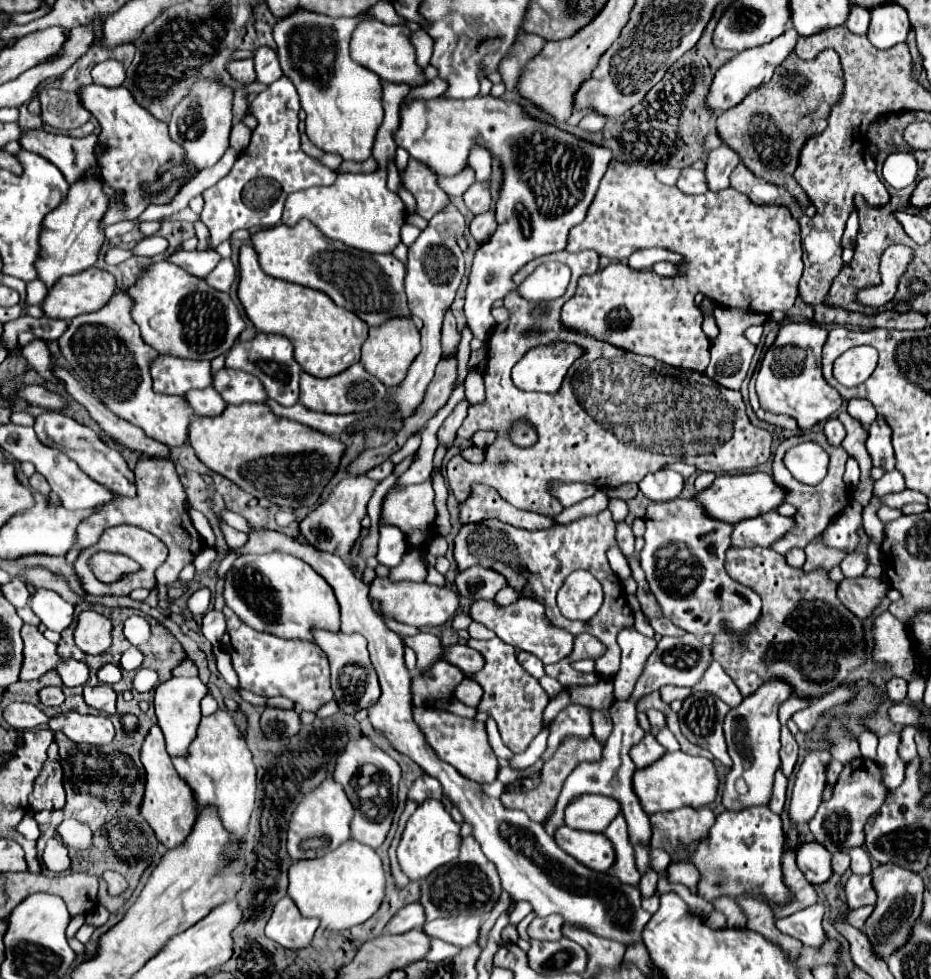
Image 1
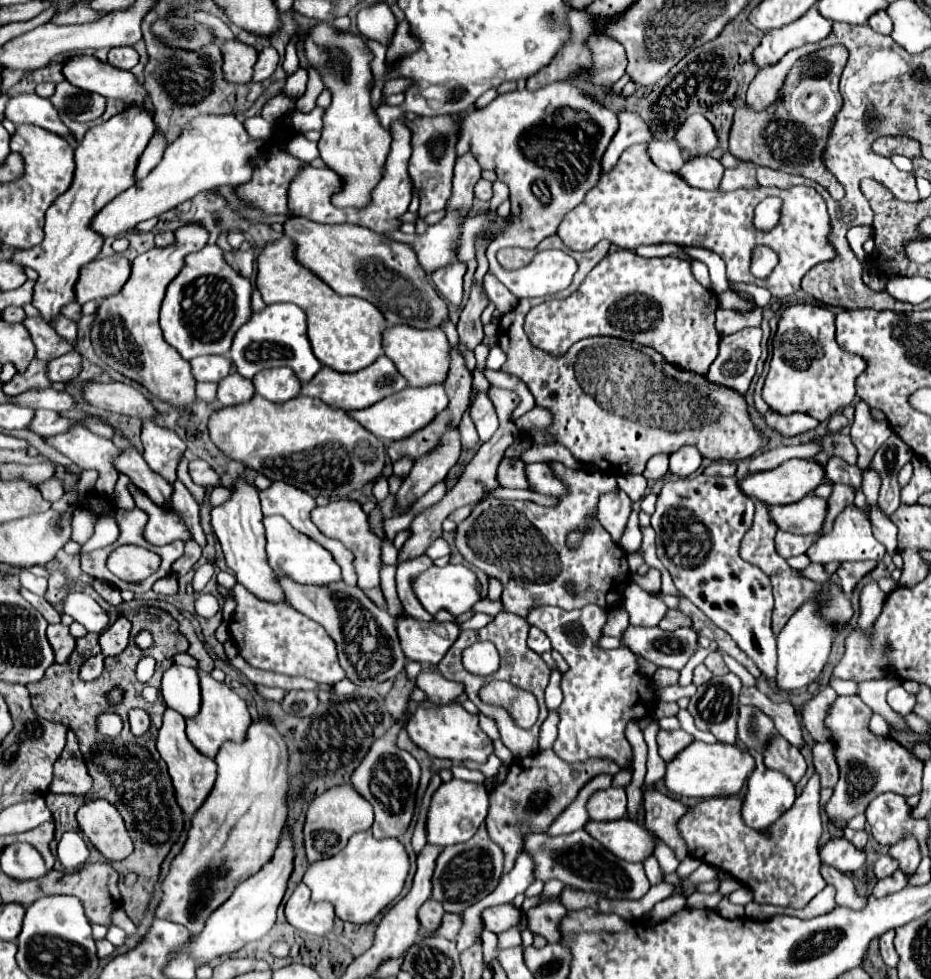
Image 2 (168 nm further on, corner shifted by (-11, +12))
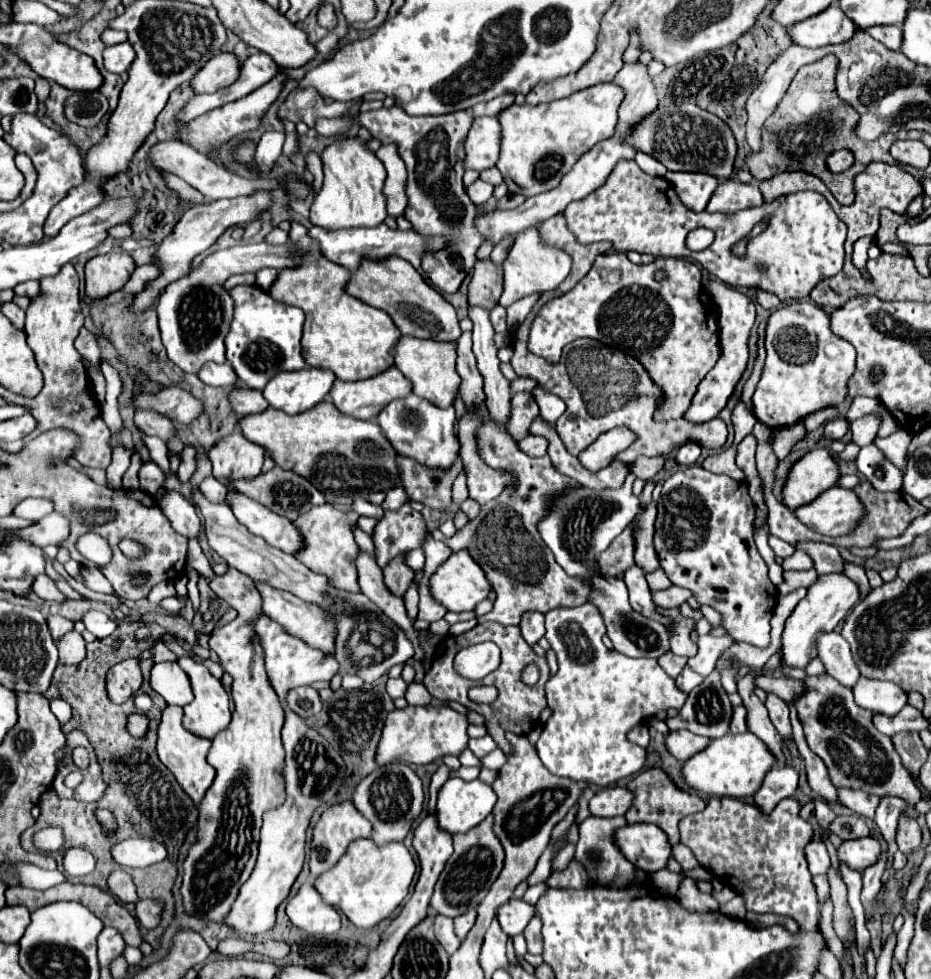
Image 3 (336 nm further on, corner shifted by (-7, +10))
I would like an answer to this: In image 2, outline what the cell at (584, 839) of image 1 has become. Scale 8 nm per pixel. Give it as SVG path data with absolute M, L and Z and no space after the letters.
M630 819L590 821L584 829L588 835L594 835L594 839L598 839L610 853L632 863L642 863L654 851L654 837Z

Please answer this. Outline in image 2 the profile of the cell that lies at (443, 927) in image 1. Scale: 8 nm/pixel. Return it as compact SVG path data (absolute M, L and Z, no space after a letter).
M510 903L508 905L496 905L496 907L488 907L482 911L480 915L484 929L500 933L512 925L518 925L520 921L520 909L514 909Z

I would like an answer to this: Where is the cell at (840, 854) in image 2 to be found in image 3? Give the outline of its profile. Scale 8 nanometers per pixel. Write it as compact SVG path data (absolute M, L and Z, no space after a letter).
M860 837L854 841L844 841L838 849L838 857L850 865L850 869L866 869L874 865L882 855L880 841L876 837Z

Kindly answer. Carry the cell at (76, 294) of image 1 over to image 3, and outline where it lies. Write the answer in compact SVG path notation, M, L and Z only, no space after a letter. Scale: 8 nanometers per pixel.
M106 253L86 263L86 295L92 299L104 299L114 291L120 291L136 263L128 253Z

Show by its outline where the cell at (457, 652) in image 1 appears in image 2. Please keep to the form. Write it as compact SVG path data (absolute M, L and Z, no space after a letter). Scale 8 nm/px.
M402 615L396 629L406 657L420 663L440 663L442 655L446 655L450 643L458 639L460 633L456 623L422 623L410 615Z

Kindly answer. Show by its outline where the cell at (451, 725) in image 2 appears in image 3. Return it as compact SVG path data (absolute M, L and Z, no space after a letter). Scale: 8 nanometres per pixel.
M406 705L404 709L394 709L388 713L384 721L382 737L376 749L376 765L382 767L392 761L424 765L442 759L444 755L458 755L468 745L466 727L468 727L466 715L446 705L420 705L420 707Z

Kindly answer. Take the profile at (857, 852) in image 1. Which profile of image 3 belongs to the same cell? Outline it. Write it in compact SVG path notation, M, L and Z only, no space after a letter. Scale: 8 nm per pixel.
M786 703L786 705L788 705L788 709L790 709L790 721L792 721L792 729L794 729L794 741L796 741L796 745L798 745L798 751L800 751L804 763L806 763L806 773L808 773L808 783L810 783L810 787L812 787L822 799L826 799L826 801L838 801L838 799L834 797L836 791L834 791L834 785L832 785L832 781L830 781L830 775L828 775L828 771L826 771L824 761L822 761L816 753L810 751L810 747L808 747L808 743L806 743L806 739L804 739L802 725L800 725L800 721L798 721L798 715L796 715L794 705L790 705L790 703Z

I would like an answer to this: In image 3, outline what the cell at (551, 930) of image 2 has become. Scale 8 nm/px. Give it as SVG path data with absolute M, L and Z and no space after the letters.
M534 915L532 921L528 923L528 927L524 929L524 937L526 937L526 943L528 943L528 953L532 953L532 955L540 955L542 953L540 929L542 929L542 921L538 919L538 915Z

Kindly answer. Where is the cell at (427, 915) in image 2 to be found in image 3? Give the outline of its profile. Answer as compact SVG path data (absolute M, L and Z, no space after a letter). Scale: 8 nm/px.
M436 915L436 927L434 927L434 931L436 931L436 937L438 937L438 941L444 945L444 949L446 949L448 955L452 955L454 951L458 951L462 939L456 937L456 933L454 933L454 923L452 923L450 917Z

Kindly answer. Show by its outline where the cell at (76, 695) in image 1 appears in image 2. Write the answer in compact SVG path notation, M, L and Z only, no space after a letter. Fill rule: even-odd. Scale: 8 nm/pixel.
M142 607L136 611L128 611L126 617L132 621L132 631L130 631L130 643L128 647L116 655L116 657L106 657L106 667L104 673L94 679L94 681L82 681L78 677L78 669L80 663L86 657L98 655L100 647L98 647L98 633L86 633L84 637L76 639L76 649L70 655L70 659L64 665L52 665L44 679L38 683L28 683L28 691L34 703L34 711L38 711L38 715L42 715L48 721L58 721L64 723L68 729L74 731L78 743L80 743L80 753L84 757L86 769L92 775L94 787L90 793L80 795L80 797L62 797L62 795L46 795L46 803L52 811L54 823L56 823L56 841L60 839L60 835L64 831L78 831L78 823L76 823L76 811L82 803L90 801L90 799L106 799L108 803L112 803L118 813L122 815L126 829L134 841L134 851L120 863L116 863L116 871L120 873L120 893L122 893L122 907L126 911L126 915L138 923L142 919L142 913L146 909L146 903L152 895L154 883L160 875L160 863L164 861L164 857L168 855L170 847L174 845L174 841L178 839L182 827L184 827L184 817L180 807L174 801L174 789L170 783L170 775L166 771L166 763L162 761L160 753L156 751L156 733L158 727L162 725L162 713L166 711L166 703L162 699L158 699L156 703L148 703L142 697L142 683L136 681L136 663L146 655L152 655L156 659L156 673L150 681L150 685L160 685L162 673L174 665L174 655L176 653L186 653L188 651L188 639L180 633L176 619L160 609L152 609L152 607ZM152 615L160 615L160 621L152 621ZM140 631L150 631L154 637L154 645L146 651L142 651L134 639ZM112 689L122 689L124 697L118 705L112 705L108 699L108 691ZM108 705L112 707L112 711L116 711L118 715L124 717L124 731L120 737L116 739L106 739L96 731L96 717L104 711L108 711ZM130 709L144 709L150 713L150 729L142 735L142 737L134 737L128 729L128 711ZM160 803L160 805L158 805ZM158 829L158 831L156 831ZM162 829L162 831L160 831ZM174 831L174 833L172 833ZM166 835L166 837L164 837ZM170 835L170 837L168 837ZM158 865L158 867L156 867ZM134 871L138 875L138 881L134 883L134 887L122 887L122 879L126 873Z

